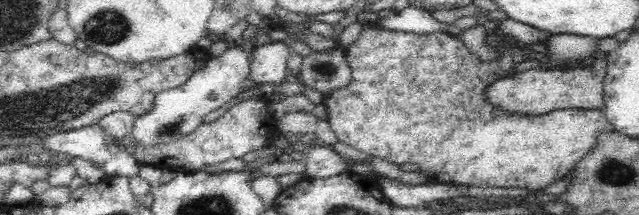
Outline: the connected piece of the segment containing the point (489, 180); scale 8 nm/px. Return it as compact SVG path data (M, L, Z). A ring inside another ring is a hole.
M365 24L359 39L344 51L353 81L327 99L327 119L337 141L396 166L417 164L418 171L427 176L428 184L542 190L574 169L594 149L598 134L616 131L603 108L556 109L544 114L515 116L494 106L483 93L485 87L526 58L517 47L503 45L495 34L489 34L486 43L498 52L497 59L485 62L477 58L456 34L436 31L431 35L415 35Z

